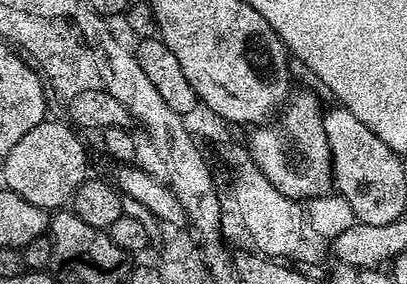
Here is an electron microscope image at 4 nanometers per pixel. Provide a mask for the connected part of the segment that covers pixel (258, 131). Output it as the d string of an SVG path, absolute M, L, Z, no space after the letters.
M295 91L273 120L255 127L249 136L254 139L254 155L262 168L266 169L266 175L270 176L282 191L289 193L294 201L305 202L327 195L331 191L334 183L334 163L330 160L330 147L324 130L324 104L312 93Z

